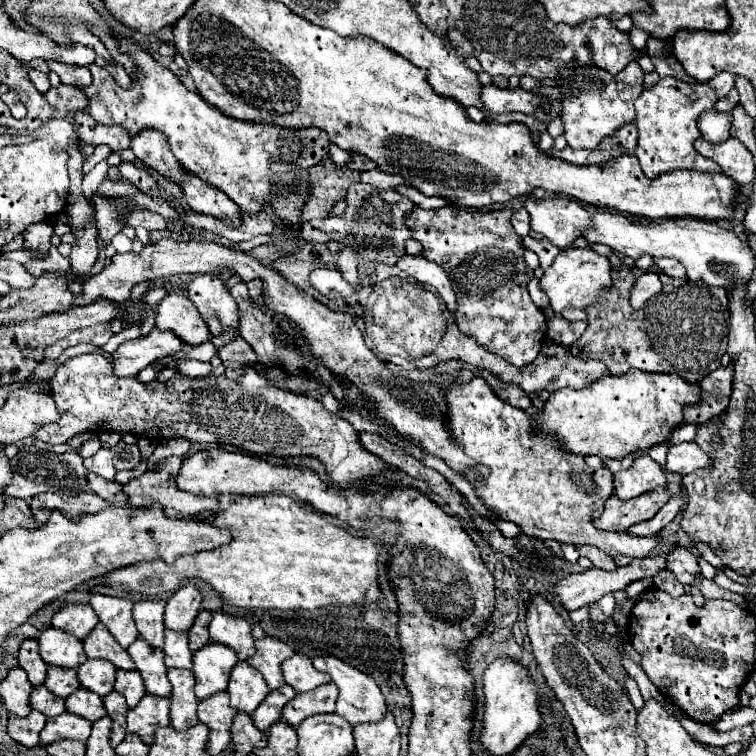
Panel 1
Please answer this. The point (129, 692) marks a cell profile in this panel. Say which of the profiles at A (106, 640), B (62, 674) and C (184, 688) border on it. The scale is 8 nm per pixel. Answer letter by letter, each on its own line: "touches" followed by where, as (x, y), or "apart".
A: touches (125, 669)
B: apart
C: apart

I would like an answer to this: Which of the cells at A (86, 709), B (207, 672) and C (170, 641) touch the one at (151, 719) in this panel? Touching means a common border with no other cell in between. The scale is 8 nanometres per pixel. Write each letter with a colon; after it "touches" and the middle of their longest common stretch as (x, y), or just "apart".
A: apart
B: apart
C: apart

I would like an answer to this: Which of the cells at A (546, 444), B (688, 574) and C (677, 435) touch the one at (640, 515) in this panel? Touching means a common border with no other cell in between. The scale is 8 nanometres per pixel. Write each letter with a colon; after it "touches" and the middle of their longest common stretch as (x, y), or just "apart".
A: touches (601, 514)
B: apart
C: apart

